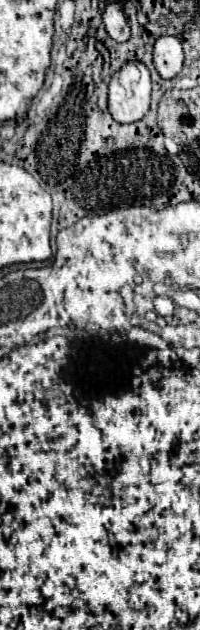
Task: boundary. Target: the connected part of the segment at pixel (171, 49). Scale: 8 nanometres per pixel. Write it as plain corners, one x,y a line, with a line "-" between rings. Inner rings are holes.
164,35
154,43
154,67
162,79
172,79
182,71
184,51
178,37

